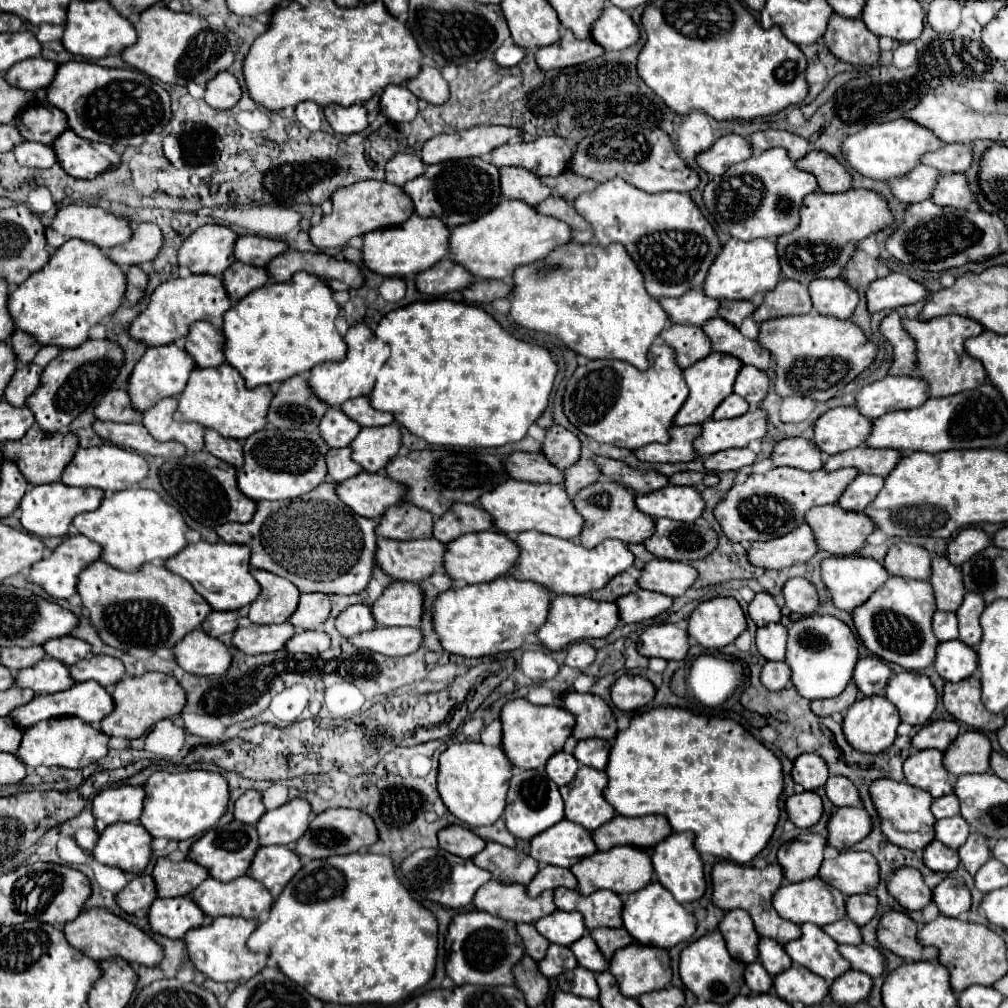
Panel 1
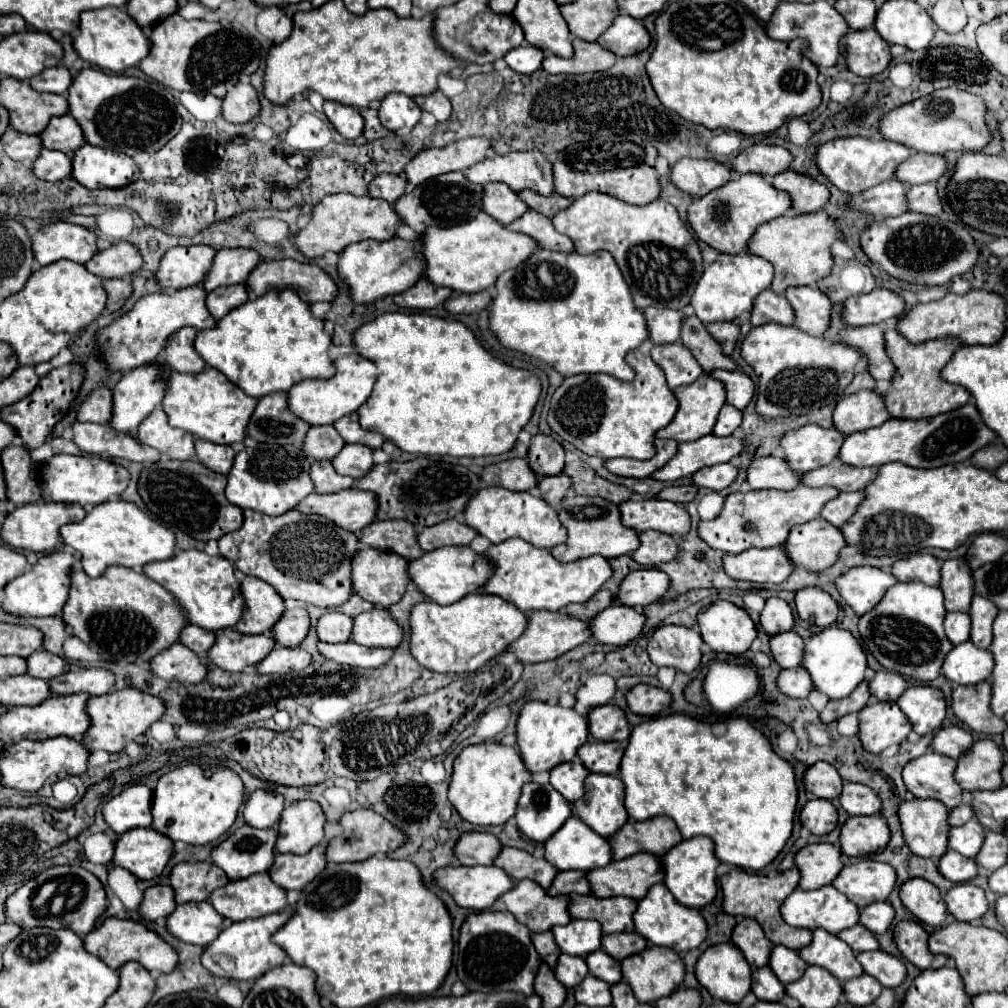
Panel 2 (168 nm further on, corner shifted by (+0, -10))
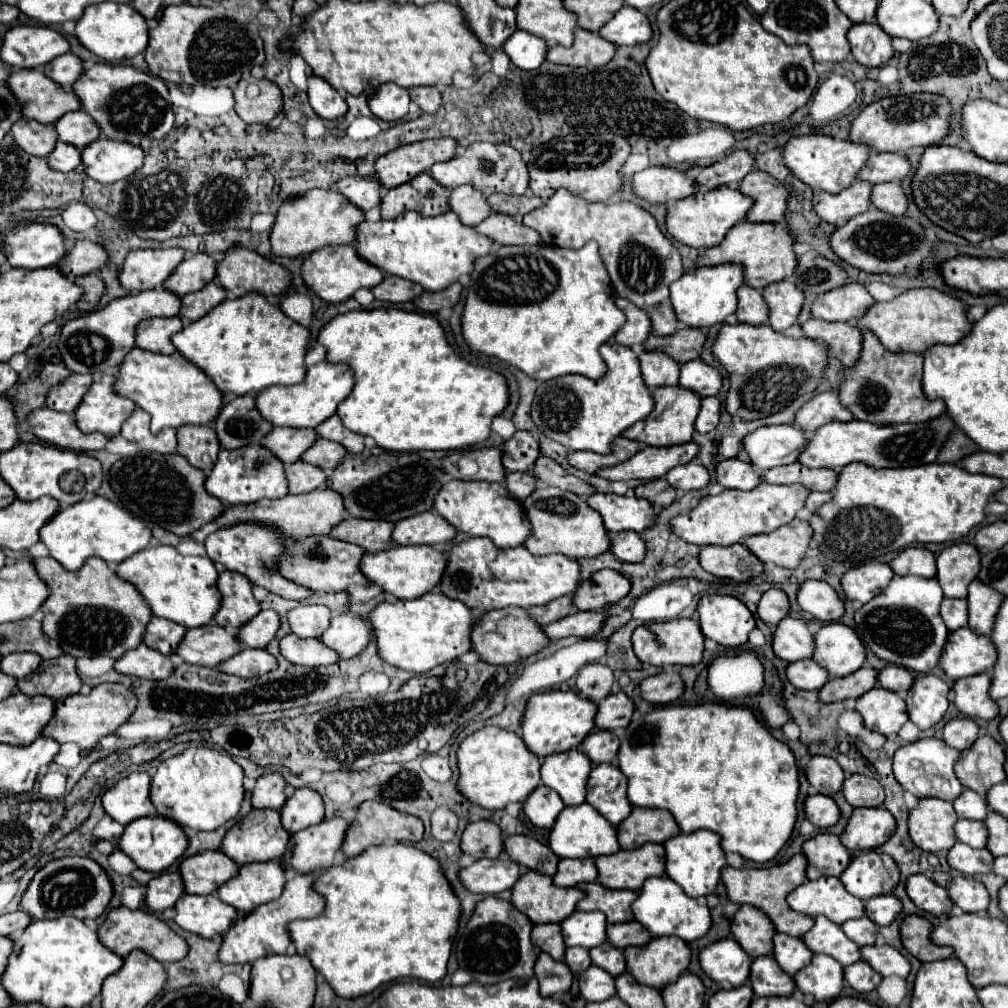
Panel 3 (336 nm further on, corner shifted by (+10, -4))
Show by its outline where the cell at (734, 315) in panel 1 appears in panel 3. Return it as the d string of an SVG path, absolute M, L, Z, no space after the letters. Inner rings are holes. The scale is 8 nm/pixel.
M684 326L674 336L666 336L666 338L650 336L650 342L646 342L644 348L646 350L662 350L668 356L672 356L674 360L678 360L680 364L684 364L684 362L700 358L704 342L706 342L706 334L702 330Z

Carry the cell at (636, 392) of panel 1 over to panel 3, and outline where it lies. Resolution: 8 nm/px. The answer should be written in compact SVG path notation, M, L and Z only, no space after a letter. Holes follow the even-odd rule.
M616 340L602 344L600 354L608 366L608 372L600 380L568 374L540 382L536 390L532 402L534 424L548 438L560 442L568 450L592 450L598 454L610 454L614 438L624 434L636 422L648 418L654 410L654 398L640 374L638 356Z

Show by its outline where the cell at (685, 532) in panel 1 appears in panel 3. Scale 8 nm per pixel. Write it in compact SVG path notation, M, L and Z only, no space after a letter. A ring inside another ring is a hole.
M630 530L612 536L612 554L622 562L642 562L646 556L646 544L640 534Z

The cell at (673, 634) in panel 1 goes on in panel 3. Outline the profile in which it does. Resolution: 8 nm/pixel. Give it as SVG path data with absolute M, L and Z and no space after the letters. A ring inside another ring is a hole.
M678 618L668 622L650 622L644 626L638 626L632 634L634 654L644 662L652 666L690 666L698 664L702 660L704 652L704 636L700 632L700 626L692 618Z

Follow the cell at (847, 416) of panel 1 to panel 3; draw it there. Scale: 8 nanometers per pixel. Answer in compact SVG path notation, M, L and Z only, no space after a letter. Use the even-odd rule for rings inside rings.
M792 424L764 426L744 438L744 450L750 462L760 470L792 464L806 448L806 432Z

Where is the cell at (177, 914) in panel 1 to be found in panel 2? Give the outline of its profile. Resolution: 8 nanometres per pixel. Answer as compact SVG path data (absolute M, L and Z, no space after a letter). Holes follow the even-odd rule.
M208 900L204 908L196 902L178 904L168 918L168 930L188 944L208 946L218 938L224 928L224 916L220 916Z

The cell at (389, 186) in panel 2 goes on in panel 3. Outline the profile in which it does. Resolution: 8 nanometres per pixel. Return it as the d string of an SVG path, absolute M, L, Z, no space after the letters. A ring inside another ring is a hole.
M346 176L338 180L336 184L338 192L342 192L352 204L356 204L362 210L370 210L382 202L384 186L374 178L362 178L362 176Z

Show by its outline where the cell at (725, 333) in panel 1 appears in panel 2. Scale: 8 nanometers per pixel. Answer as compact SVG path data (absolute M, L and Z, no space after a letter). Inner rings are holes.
M696 316L684 318L680 340L692 352L692 356L698 360L698 364L704 370L712 370L712 368L736 370L734 360L722 354L720 344L706 332L704 324Z

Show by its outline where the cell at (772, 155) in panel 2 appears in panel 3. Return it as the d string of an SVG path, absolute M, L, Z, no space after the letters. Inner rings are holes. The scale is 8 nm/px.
M734 150L726 158L706 166L698 176L698 186L704 186L708 190L716 186L736 186L742 182L742 178L754 168L754 158L746 150Z

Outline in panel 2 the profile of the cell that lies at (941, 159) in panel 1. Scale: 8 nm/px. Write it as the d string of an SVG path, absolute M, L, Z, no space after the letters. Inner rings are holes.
M924 152L912 154L900 168L896 168L896 178L908 186L936 182L946 172L946 160L942 156L932 156Z

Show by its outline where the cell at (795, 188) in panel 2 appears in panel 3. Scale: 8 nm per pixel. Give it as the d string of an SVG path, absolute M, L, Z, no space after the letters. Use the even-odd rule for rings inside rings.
M754 170L740 182L740 190L756 200L756 204L750 208L750 214L746 216L748 220L780 222L786 214L790 192L774 176L762 170Z

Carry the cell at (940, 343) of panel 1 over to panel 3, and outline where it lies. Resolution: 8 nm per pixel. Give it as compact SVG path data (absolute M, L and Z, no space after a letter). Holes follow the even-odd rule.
M864 330L864 348L856 368L846 370L846 378L840 384L842 404L856 416L856 420L874 424L898 424L898 422L926 422L944 414L944 400L928 400L922 390L922 354L914 352L890 352L880 340Z

